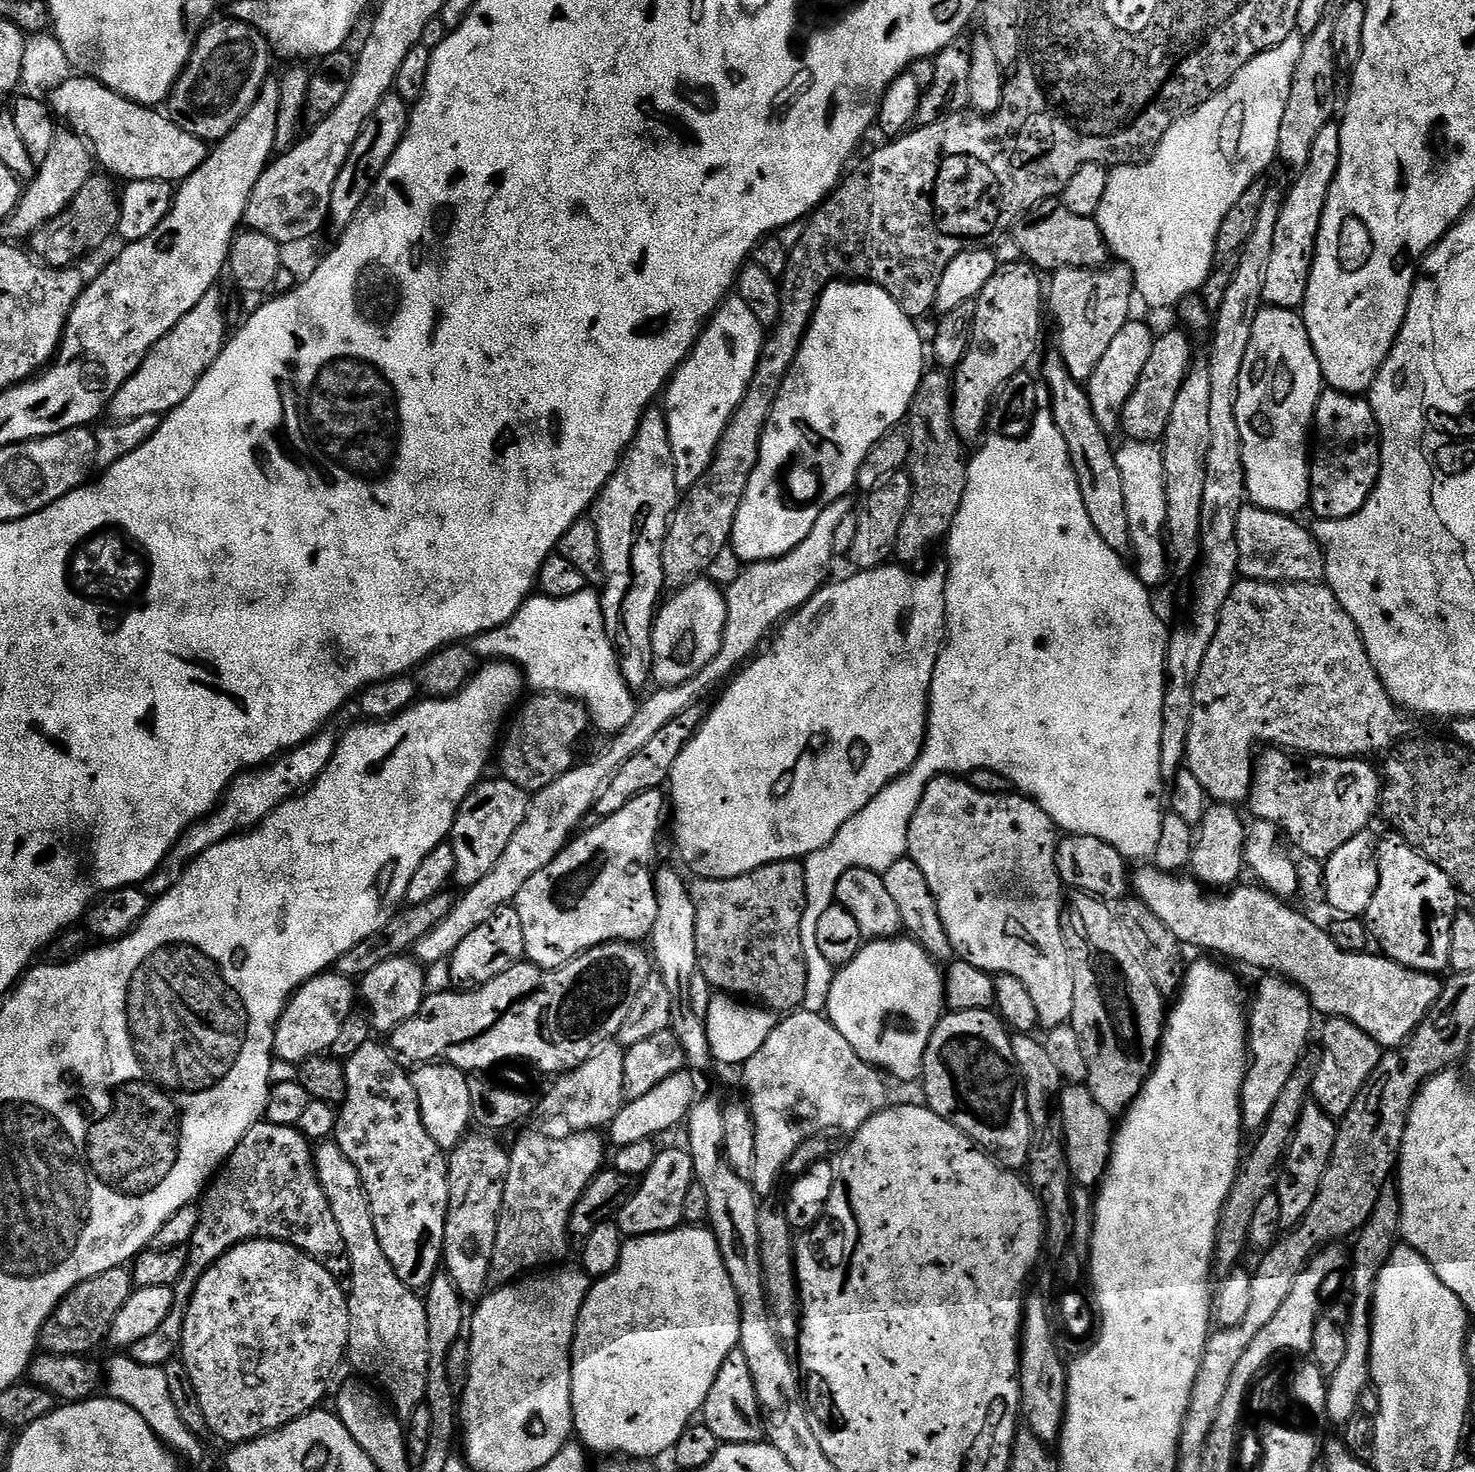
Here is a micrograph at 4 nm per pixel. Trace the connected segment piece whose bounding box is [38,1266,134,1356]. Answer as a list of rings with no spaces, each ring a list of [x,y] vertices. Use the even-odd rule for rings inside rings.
[[[124,1266],[106,1270],[94,1278],[83,1280],[62,1298],[62,1302],[53,1310],[50,1318],[46,1318],[40,1331],[39,1347],[53,1356],[92,1354],[100,1343],[103,1345],[107,1341],[114,1318],[118,1318],[118,1310],[126,1306],[133,1291],[131,1271]]]

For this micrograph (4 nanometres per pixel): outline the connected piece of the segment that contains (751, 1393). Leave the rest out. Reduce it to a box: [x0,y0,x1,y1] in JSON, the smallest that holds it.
[702,1347,766,1444]

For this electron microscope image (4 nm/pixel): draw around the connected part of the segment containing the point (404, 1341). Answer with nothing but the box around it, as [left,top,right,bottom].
[314,1142,428,1417]

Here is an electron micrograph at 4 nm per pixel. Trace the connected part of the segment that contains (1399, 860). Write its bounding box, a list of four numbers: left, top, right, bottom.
[1366,834,1458,974]

